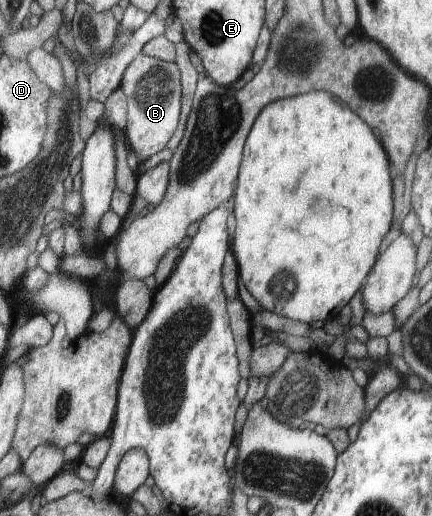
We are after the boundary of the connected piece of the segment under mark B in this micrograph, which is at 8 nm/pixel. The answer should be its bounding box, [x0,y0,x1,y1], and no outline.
[120,53,183,163]

